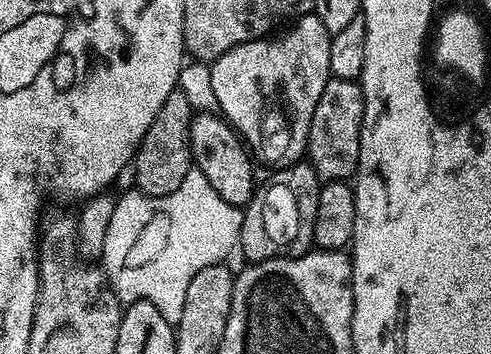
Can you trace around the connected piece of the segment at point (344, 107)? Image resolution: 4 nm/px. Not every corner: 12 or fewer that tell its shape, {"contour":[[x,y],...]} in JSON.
{"contour":[[326,78],[309,116],[308,162],[323,181],[356,172],[365,98]]}

